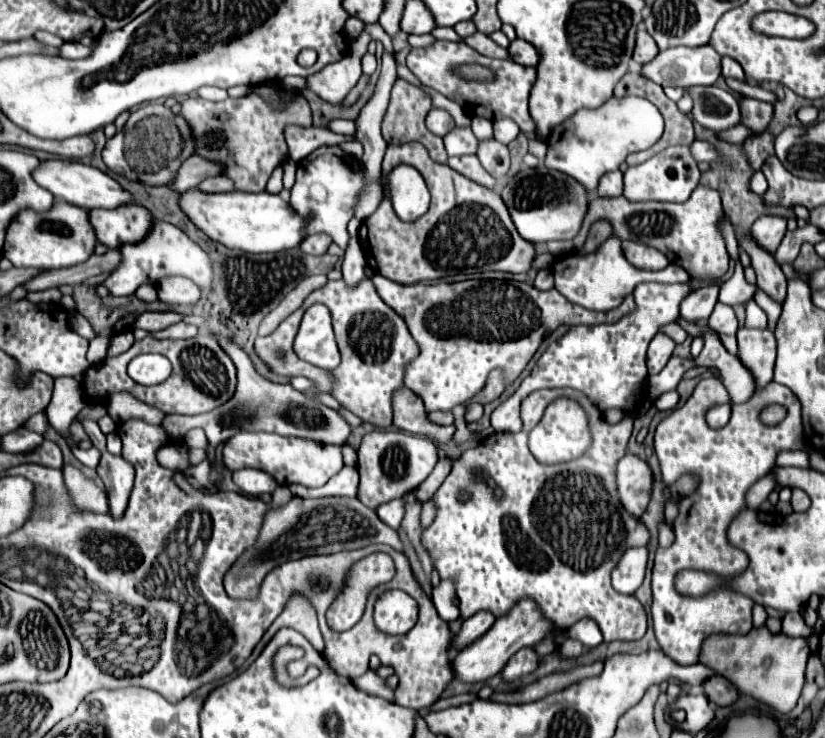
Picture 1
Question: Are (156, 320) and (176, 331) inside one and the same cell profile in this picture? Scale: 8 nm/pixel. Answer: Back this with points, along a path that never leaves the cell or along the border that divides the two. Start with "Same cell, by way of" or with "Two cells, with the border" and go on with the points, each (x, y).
Two cells, with the border (150, 334), (155, 333), (155, 331), (161, 331), (161, 329), (166, 329), (168, 326), (174, 325), (175, 323), (180, 323), (185, 320)

